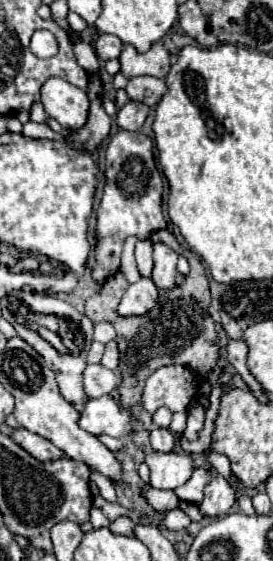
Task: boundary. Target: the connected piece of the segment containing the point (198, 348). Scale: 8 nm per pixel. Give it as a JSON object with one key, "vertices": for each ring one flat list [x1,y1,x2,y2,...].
{"vertices":[[193,259,193,273,187,275,187,281,177,287,173,293,159,293,161,303,149,311,149,315,133,317,133,319,121,319,115,309,125,293,127,281,123,273,115,273,107,283,87,299,85,303,85,315,93,321,111,321,117,331,117,343,119,343,119,375,121,383,117,385,119,403,123,409,131,411,141,403,145,379,165,365,189,365,197,373,207,375,211,369,219,373,219,349,215,345,217,331,213,325,213,319,209,319,209,285,205,277,205,269,201,265,201,259]]}

